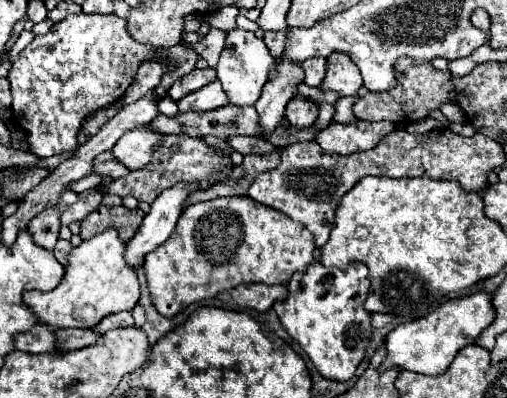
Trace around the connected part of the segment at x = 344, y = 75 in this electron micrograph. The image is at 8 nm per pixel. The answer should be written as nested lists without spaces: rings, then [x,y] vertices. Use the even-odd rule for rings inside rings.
[[[331,53],[327,57],[327,75],[321,83],[321,91],[335,91],[337,95],[345,97],[345,95],[357,95],[357,89],[363,85],[363,79],[361,79],[361,73],[357,69],[357,65],[349,59],[349,55],[345,53]]]

